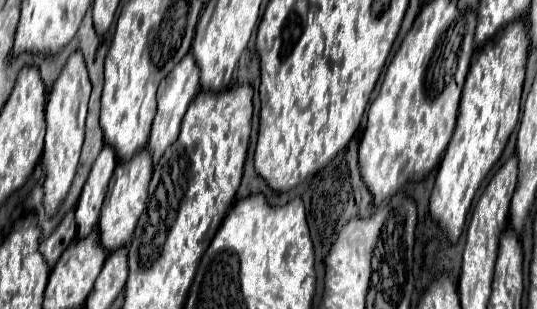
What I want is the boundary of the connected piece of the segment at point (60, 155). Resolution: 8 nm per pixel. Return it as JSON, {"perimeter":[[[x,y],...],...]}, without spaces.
{"perimeter":[[[73,52],[61,70],[59,78],[55,80],[49,100],[47,100],[47,134],[45,134],[45,148],[43,148],[43,164],[47,166],[47,178],[43,184],[45,190],[45,210],[47,216],[53,216],[67,196],[67,190],[71,186],[71,180],[75,176],[83,134],[85,134],[85,112],[87,112],[87,100],[91,94],[91,82],[87,78],[87,68],[83,62],[81,52]]]}

